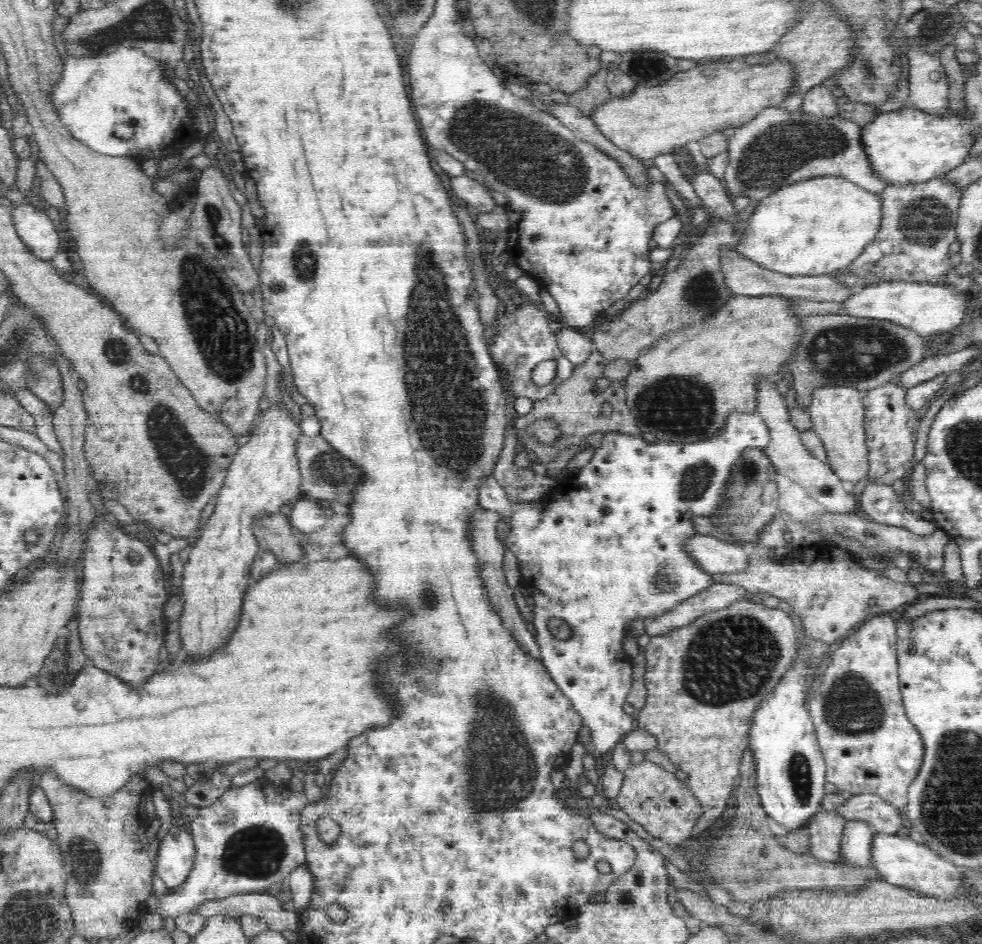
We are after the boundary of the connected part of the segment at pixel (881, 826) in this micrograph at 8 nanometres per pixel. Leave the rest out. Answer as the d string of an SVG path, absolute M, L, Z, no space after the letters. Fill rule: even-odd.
M871 793L847 796L847 801L842 806L829 809L822 808L824 812L837 812L848 821L866 822L872 833L896 835L902 828L901 810Z

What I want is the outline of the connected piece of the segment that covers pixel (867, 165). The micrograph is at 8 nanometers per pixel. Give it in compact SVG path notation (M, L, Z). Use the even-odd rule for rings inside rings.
M782 107L768 108L758 113L749 123L735 127L734 135L729 139L728 166L722 181L724 187L735 198L748 196L749 200L761 201L776 189L802 182L808 177L816 177L834 173L853 181L854 184L868 189L872 193L881 193L888 181L880 177L869 160L862 142L862 127L848 119L802 114L802 111L788 111Z

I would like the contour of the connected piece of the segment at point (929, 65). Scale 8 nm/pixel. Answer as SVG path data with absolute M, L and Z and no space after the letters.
M907 48L909 62L909 95L903 108L914 105L918 109L937 111L948 104L948 76L939 56Z

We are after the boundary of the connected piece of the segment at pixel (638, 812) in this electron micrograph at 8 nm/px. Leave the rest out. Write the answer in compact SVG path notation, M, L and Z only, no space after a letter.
M645 759L640 764L630 764L624 772L624 777L622 789L617 797L618 808L634 822L642 825L650 835L673 847L689 839L698 818L702 816L702 808L685 782L677 780L675 774Z

